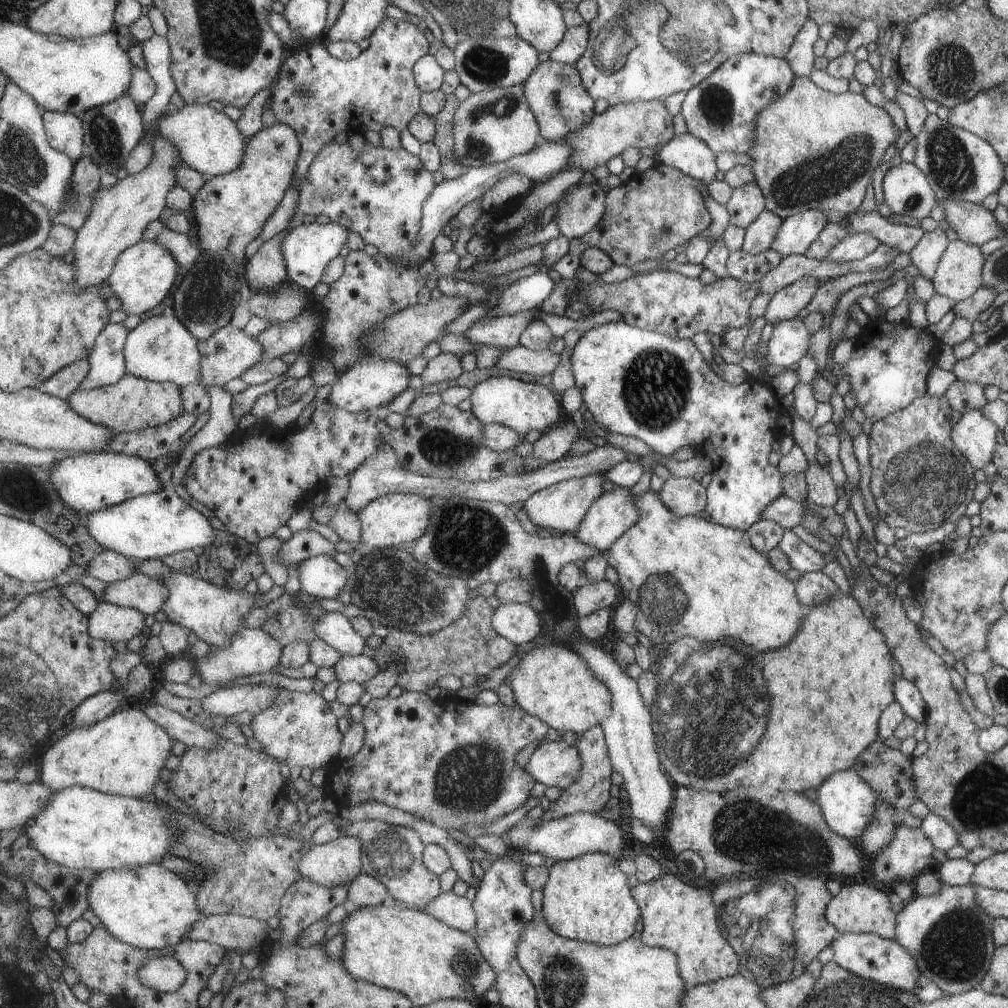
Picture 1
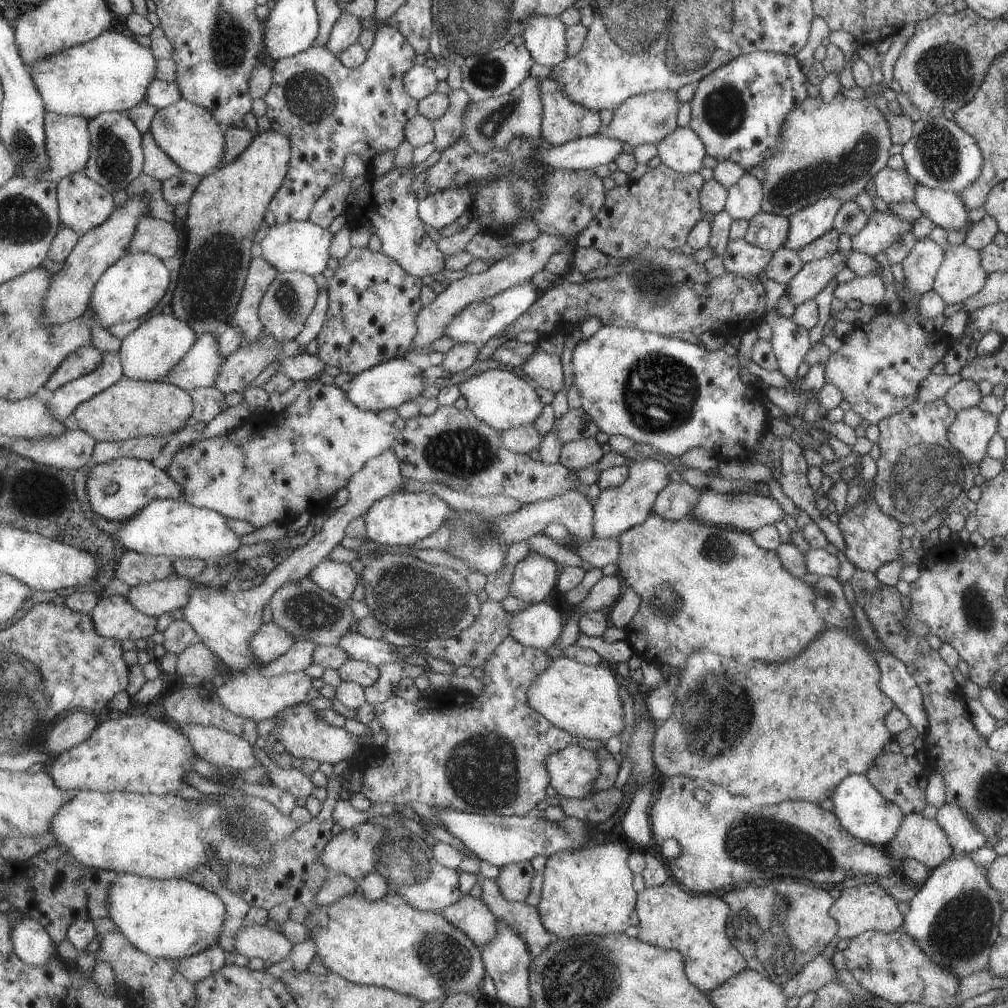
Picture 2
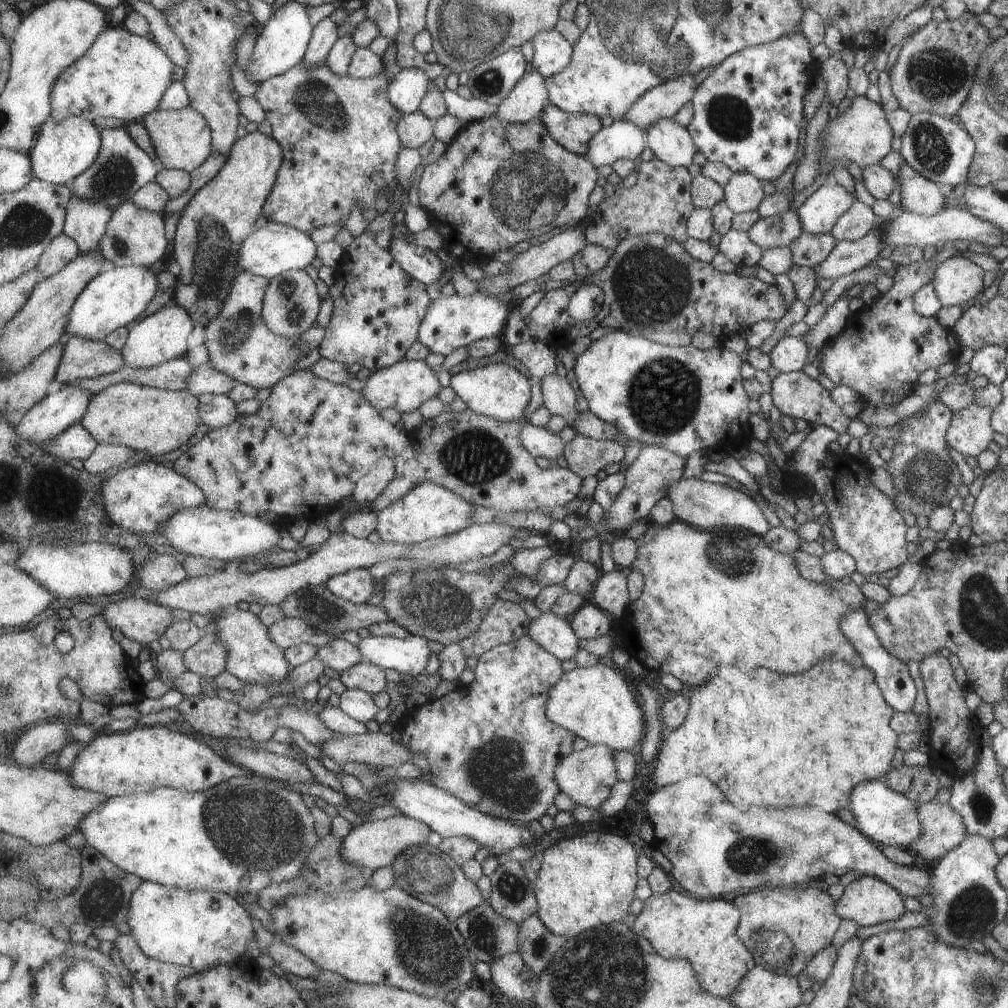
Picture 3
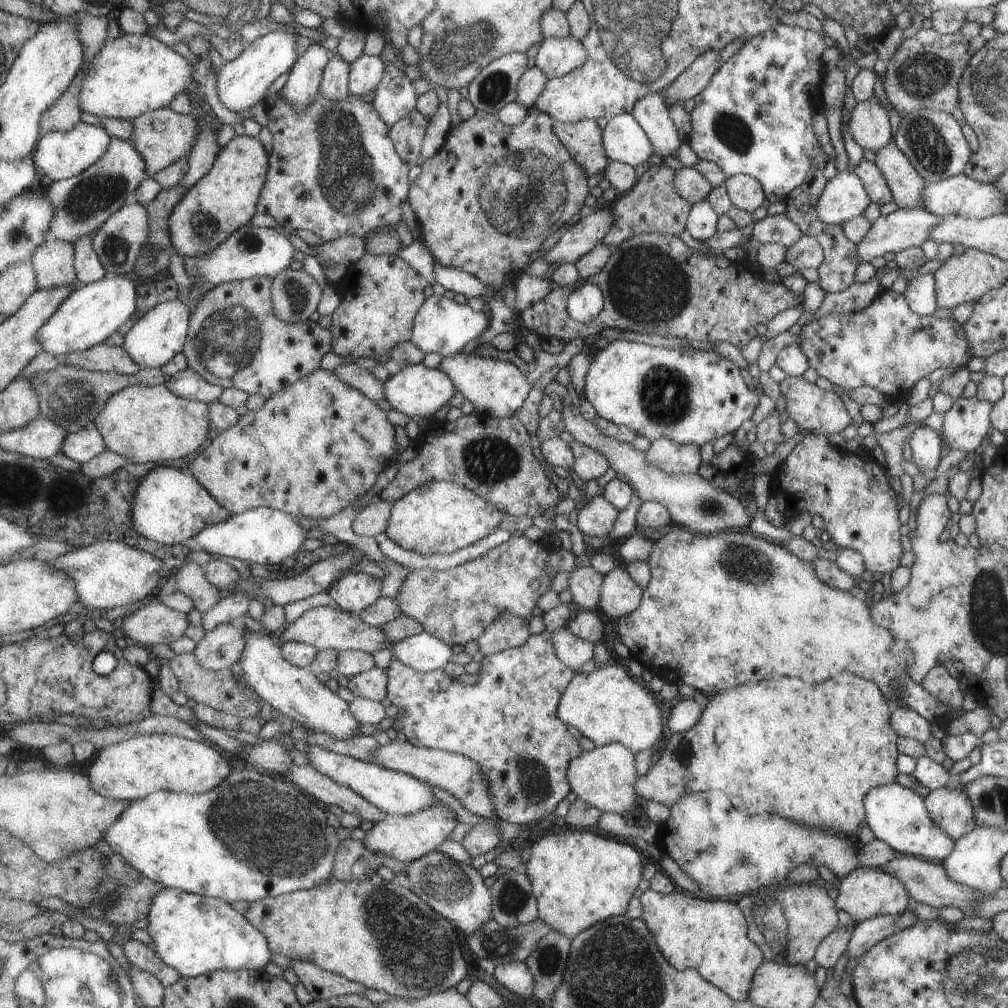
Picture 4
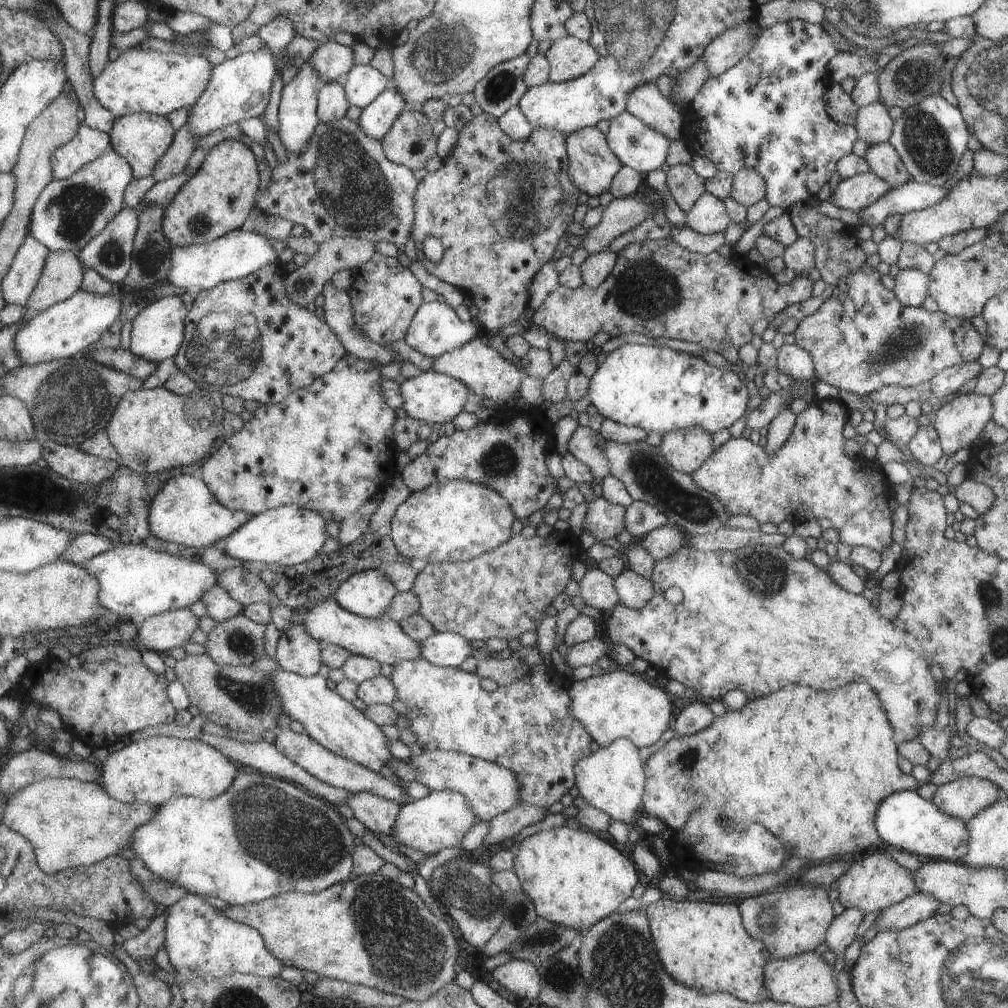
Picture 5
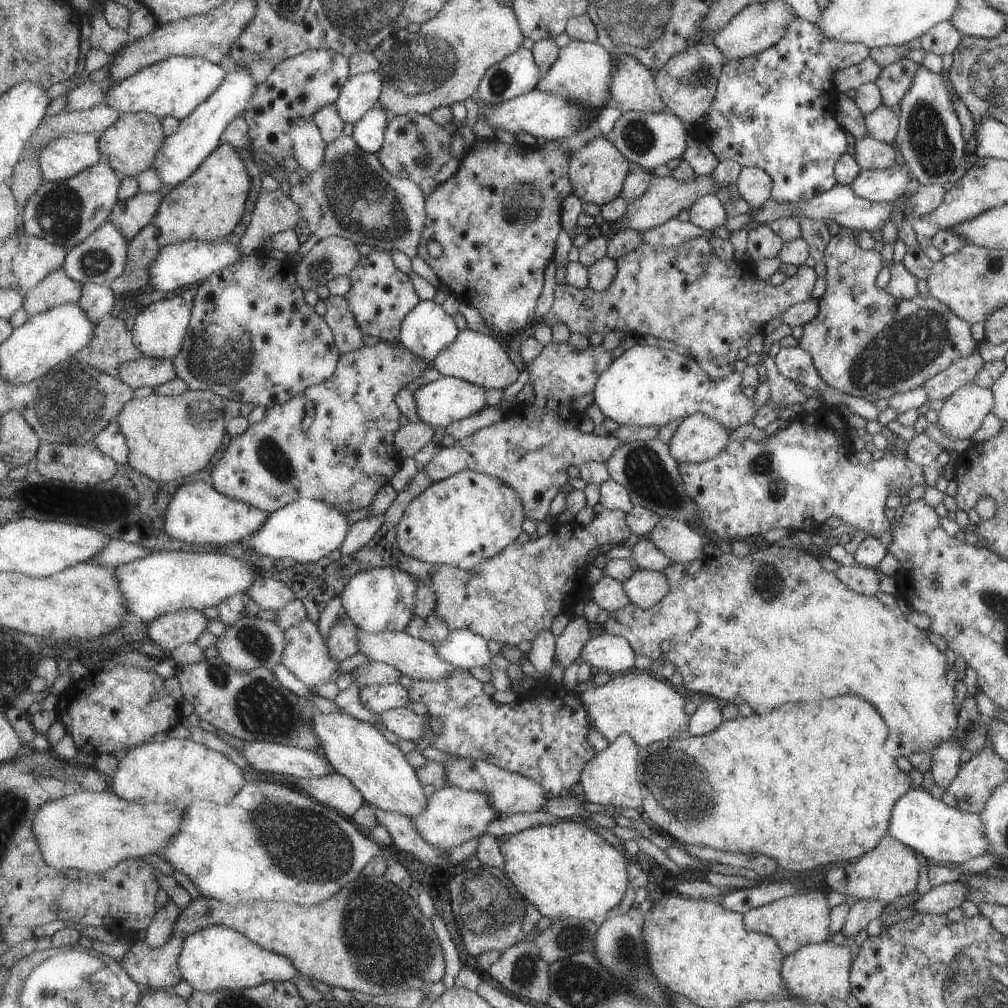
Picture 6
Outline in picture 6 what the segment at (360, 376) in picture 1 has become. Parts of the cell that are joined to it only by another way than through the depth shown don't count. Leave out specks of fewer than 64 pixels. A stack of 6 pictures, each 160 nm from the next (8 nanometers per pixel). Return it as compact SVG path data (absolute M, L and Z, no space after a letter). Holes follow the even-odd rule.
M445 377L421 386L415 390L415 398L418 404L418 411L423 421L431 426L447 428L449 424L463 420L467 416L479 414L487 407L487 396L481 385L458 379L457 377Z

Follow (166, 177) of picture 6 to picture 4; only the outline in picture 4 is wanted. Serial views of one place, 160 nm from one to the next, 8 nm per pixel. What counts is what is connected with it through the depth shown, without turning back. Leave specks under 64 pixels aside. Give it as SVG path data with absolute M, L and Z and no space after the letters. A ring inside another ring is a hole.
M273 31L247 44L247 48L232 61L221 66L217 79L218 93L221 102L232 111L243 112L258 105L267 96L271 84L283 74L293 68L300 56L297 56L296 33L287 31Z

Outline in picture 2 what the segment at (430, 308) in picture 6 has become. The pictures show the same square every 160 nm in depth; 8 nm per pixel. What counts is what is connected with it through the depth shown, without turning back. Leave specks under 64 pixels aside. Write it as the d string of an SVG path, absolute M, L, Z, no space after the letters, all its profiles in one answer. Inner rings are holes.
M530 281L504 290L494 297L475 301L469 304L464 311L457 314L456 319L447 325L443 337L451 337L454 343L473 343L482 345L500 334L510 324L513 324L527 309L541 296L543 291L538 290Z

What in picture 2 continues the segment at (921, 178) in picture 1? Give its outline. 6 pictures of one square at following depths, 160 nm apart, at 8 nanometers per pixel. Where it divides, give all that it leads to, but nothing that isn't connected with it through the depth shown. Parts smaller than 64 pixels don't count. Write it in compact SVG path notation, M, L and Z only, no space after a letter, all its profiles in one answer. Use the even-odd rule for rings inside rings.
M887 167L878 170L873 184L876 195L888 205L892 202L912 202L916 182L909 178L907 172L894 171Z

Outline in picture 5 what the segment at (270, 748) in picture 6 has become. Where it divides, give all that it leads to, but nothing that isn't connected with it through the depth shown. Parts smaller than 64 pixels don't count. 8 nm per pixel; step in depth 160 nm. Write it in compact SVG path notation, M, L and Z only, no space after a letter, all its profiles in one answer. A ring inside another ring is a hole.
M289 728L282 729L276 734L273 744L279 749L279 752L287 755L294 763L305 767L305 770L308 770L309 774L315 775L315 778L319 777L329 784L347 789L351 794L372 792L386 799L396 800L400 805L410 801L406 793L407 784L403 785L402 783L393 782L391 779L377 774L353 759L348 759L331 752L331 750L324 747L314 738L311 738L311 735L308 735L306 732L297 733Z

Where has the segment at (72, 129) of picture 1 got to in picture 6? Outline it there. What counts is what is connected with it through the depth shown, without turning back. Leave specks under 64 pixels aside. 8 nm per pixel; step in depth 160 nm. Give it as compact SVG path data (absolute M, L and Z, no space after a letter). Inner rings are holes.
M71 133L53 139L40 154L45 182L66 181L103 160L101 134Z

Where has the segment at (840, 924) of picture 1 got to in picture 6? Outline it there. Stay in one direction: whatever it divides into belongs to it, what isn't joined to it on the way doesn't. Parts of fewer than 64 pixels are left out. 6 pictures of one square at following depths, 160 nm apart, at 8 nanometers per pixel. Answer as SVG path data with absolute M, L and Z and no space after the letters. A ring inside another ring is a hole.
M886 834L873 849L868 850L855 862L828 867L825 884L832 891L845 894L845 896L891 903L900 896L909 894L917 884L919 862L917 862L915 853L911 847L903 846L903 843L897 842L889 834Z

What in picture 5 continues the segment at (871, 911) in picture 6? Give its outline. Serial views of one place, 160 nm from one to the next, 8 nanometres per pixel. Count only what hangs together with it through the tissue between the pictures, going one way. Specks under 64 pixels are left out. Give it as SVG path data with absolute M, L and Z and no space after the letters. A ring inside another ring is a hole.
M847 907L830 922L826 930L825 941L828 949L835 955L844 952L855 936L855 930L863 918L864 912L857 907Z

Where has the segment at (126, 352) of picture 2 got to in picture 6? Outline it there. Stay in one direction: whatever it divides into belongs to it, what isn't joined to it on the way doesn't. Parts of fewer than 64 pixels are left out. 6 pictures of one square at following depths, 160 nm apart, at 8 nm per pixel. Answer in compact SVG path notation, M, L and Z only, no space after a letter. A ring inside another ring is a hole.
M175 295L148 306L135 319L132 333L135 344L147 357L158 359L174 359L185 344L187 331L190 329L192 319L192 306L187 304L181 295Z

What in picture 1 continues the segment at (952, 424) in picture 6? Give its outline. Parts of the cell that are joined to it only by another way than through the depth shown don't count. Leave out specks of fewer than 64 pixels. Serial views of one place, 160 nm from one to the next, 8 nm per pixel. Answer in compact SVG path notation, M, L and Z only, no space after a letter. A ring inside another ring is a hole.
M973 409L963 413L951 430L955 446L976 469L982 469L991 460L998 429L995 425L980 409Z

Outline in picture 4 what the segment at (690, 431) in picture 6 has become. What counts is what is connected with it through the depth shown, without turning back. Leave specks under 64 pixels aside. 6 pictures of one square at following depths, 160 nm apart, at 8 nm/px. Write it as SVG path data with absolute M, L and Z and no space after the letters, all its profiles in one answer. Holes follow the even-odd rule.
M665 437L651 441L644 453L650 465L667 474L695 473L697 464L701 464L696 444L679 444Z

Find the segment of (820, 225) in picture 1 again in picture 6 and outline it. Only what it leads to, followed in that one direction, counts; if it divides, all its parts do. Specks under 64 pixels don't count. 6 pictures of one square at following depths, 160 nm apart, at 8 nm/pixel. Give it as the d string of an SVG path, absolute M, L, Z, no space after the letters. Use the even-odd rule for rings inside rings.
M895 163L884 169L860 169L849 186L855 196L876 203L892 203L903 196L912 177L905 163Z

